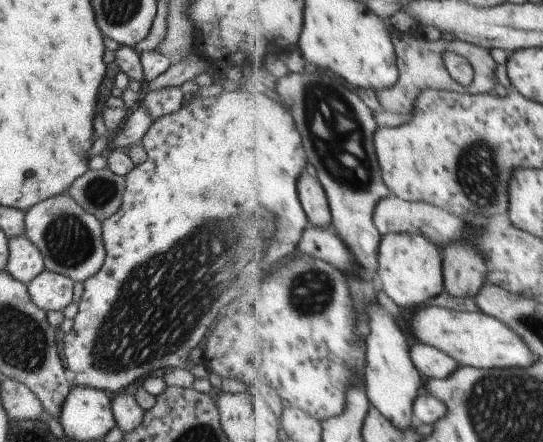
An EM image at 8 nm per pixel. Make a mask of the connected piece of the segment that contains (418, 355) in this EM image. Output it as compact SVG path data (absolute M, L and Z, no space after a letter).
M415 342L411 346L411 356L413 364L419 366L419 374L423 376L431 376L431 378L447 378L451 372L455 372L459 368L459 364L449 358L447 354L443 354L437 348L425 346Z

